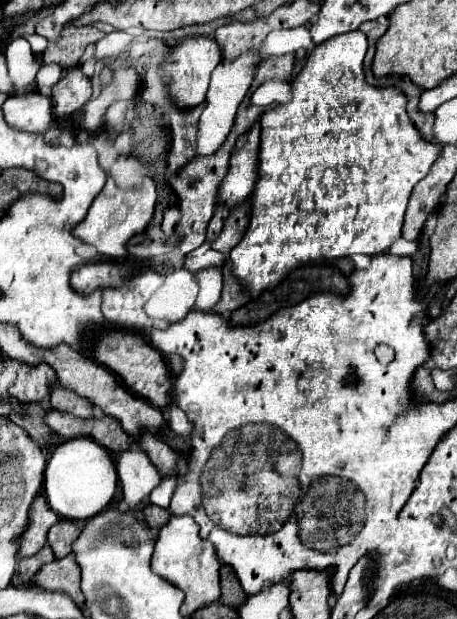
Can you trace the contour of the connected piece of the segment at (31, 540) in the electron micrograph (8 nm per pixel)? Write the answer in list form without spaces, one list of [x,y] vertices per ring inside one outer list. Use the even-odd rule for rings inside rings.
[[[38,497],[30,507],[30,519],[28,527],[20,537],[18,555],[20,557],[32,557],[46,545],[46,535],[52,525],[58,523],[58,515],[46,505],[44,497]]]

